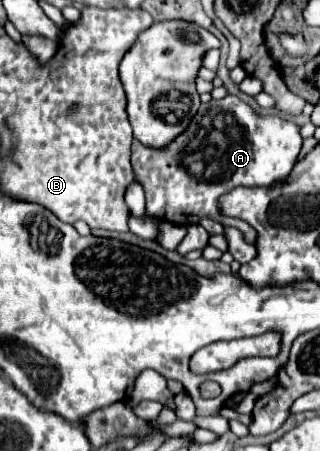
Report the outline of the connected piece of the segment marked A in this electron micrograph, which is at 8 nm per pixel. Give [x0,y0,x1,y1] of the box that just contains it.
[131,96,301,244]

